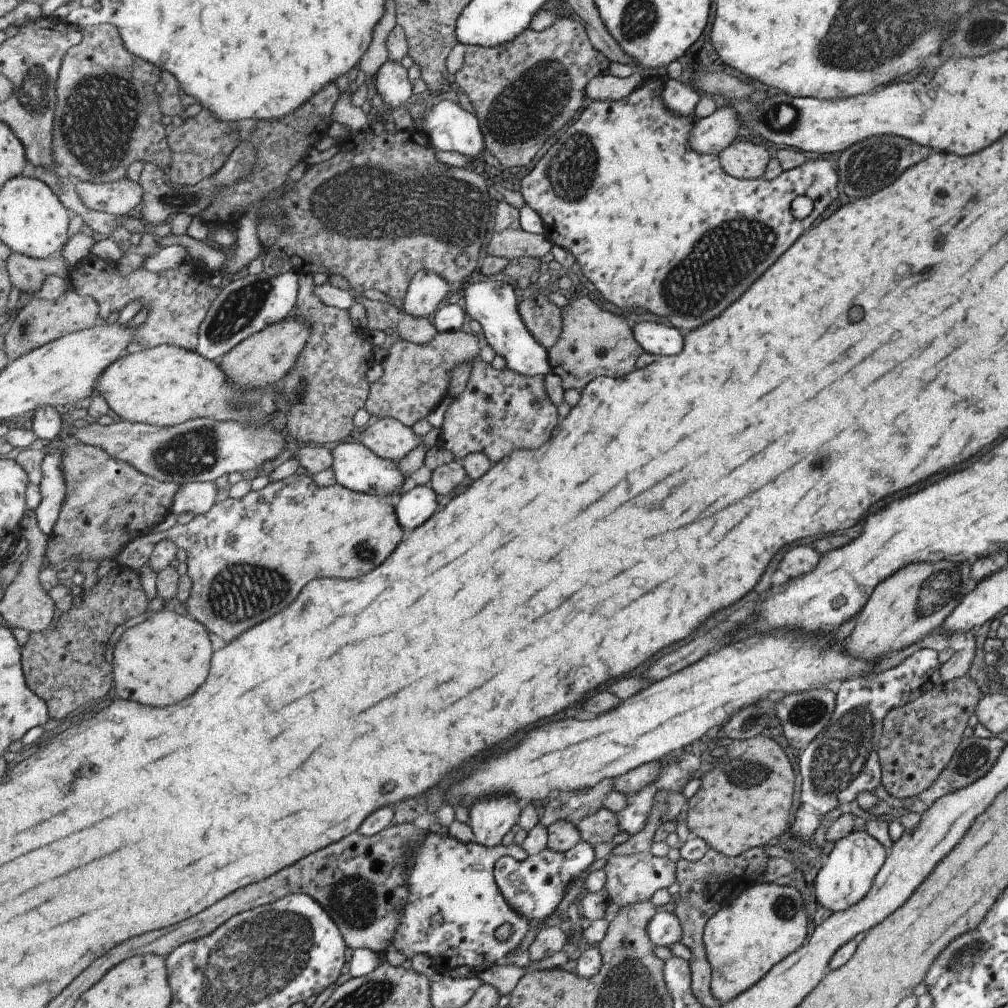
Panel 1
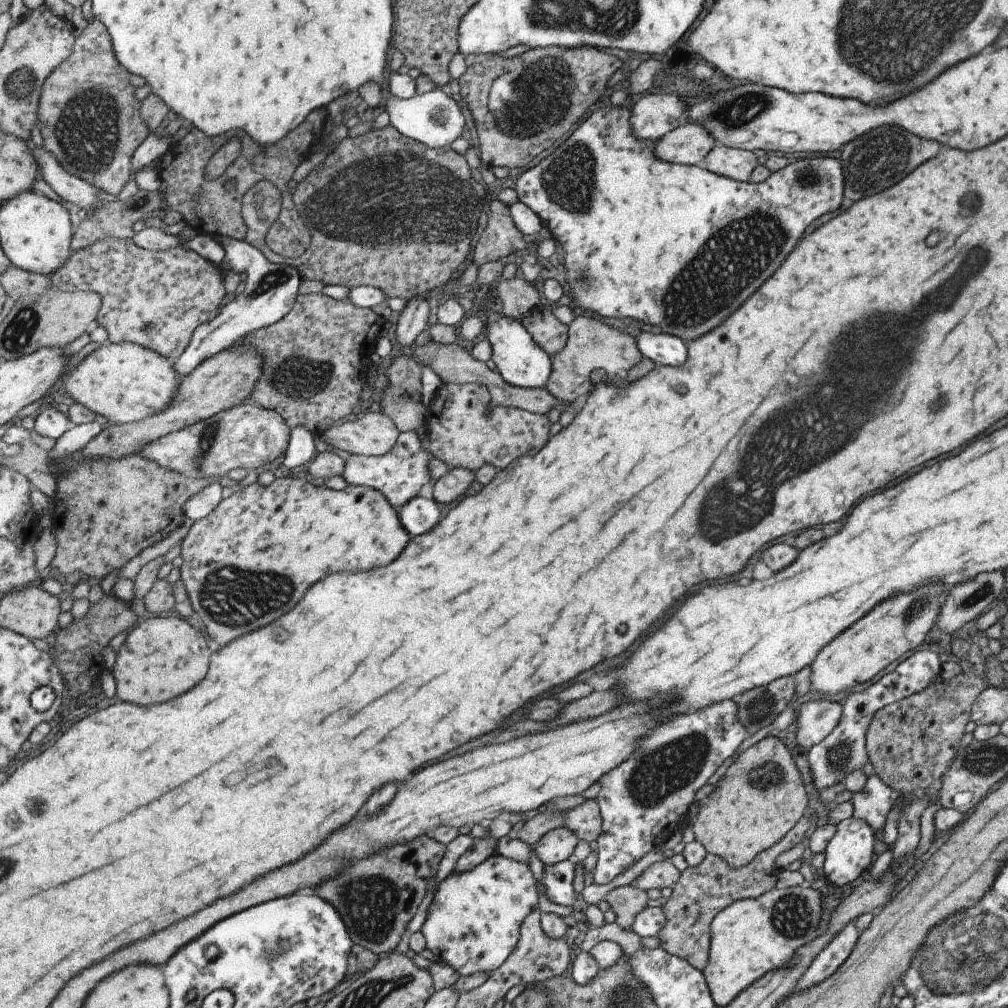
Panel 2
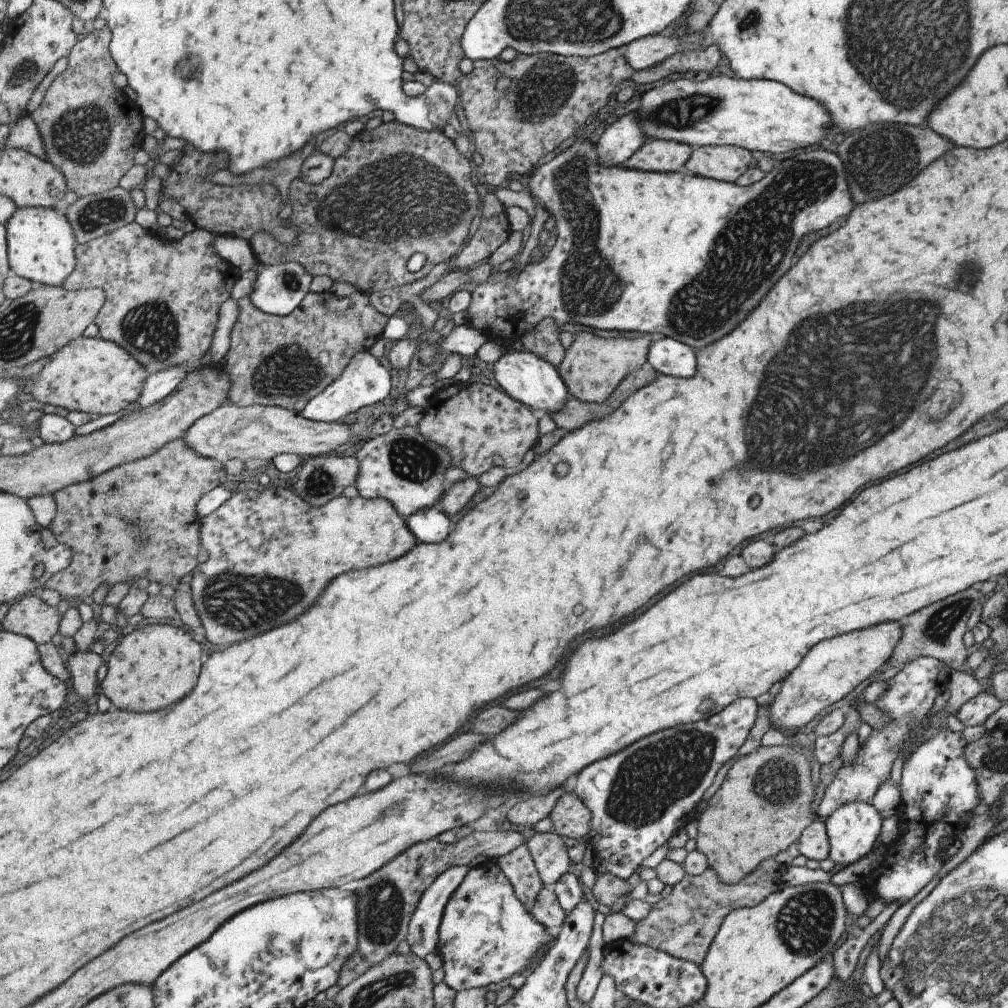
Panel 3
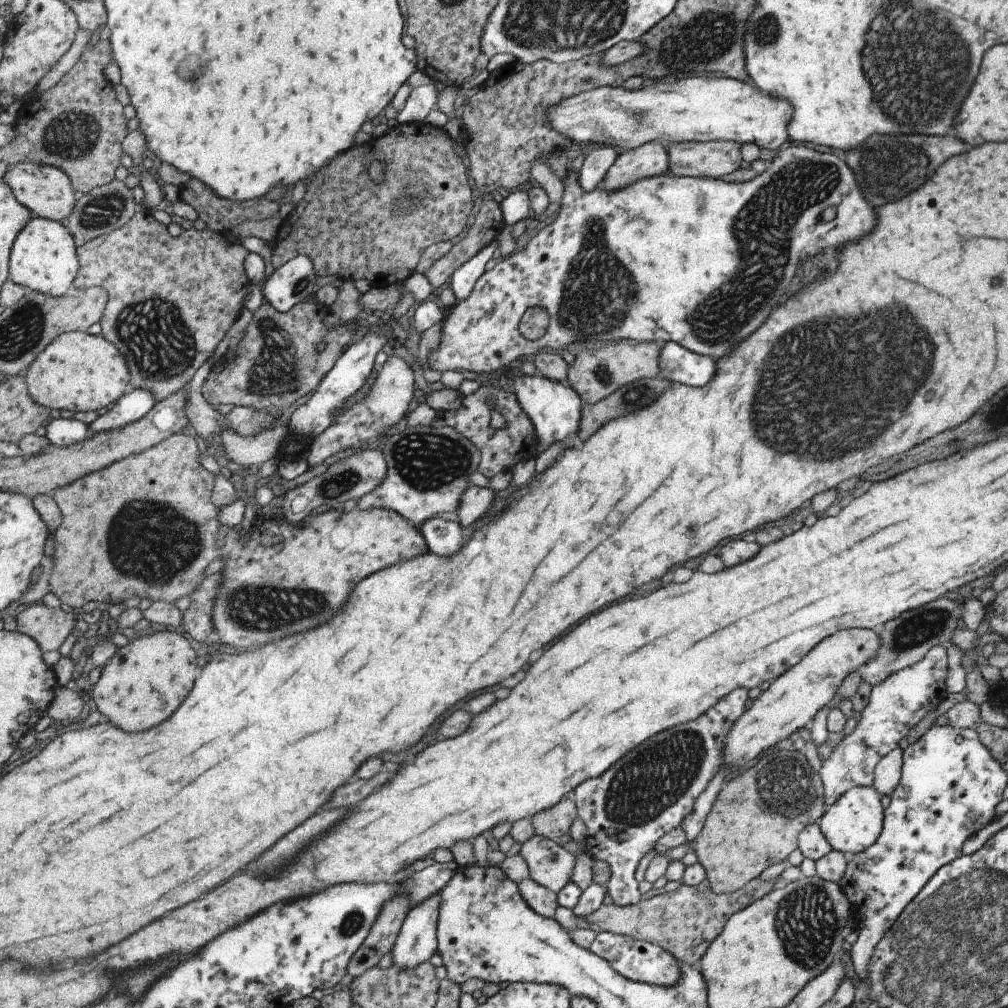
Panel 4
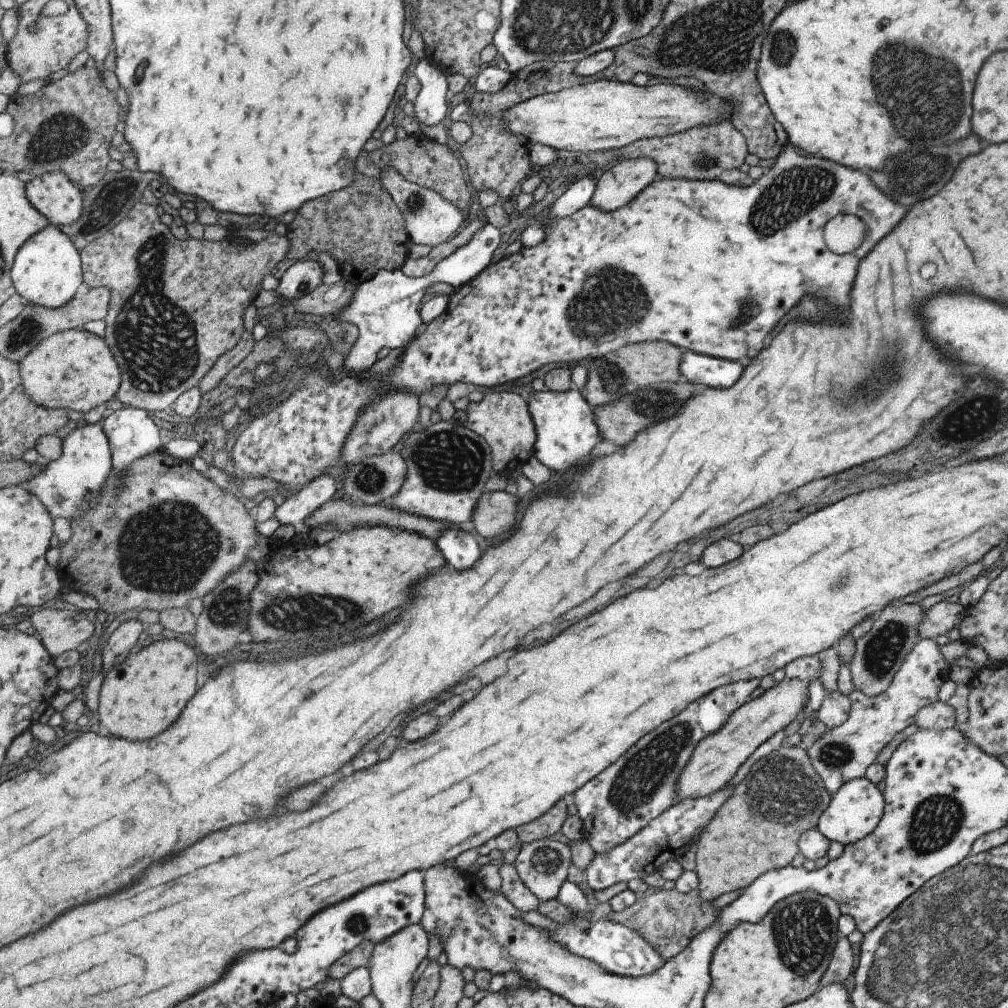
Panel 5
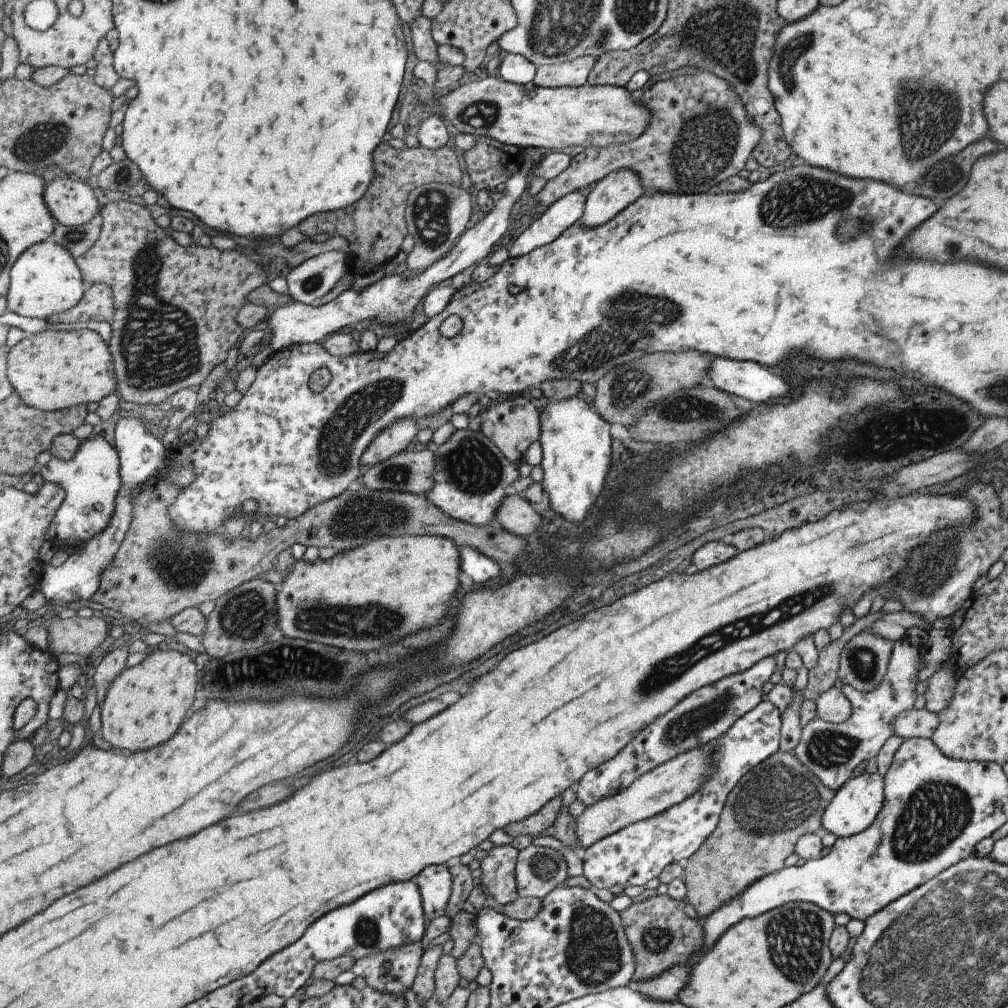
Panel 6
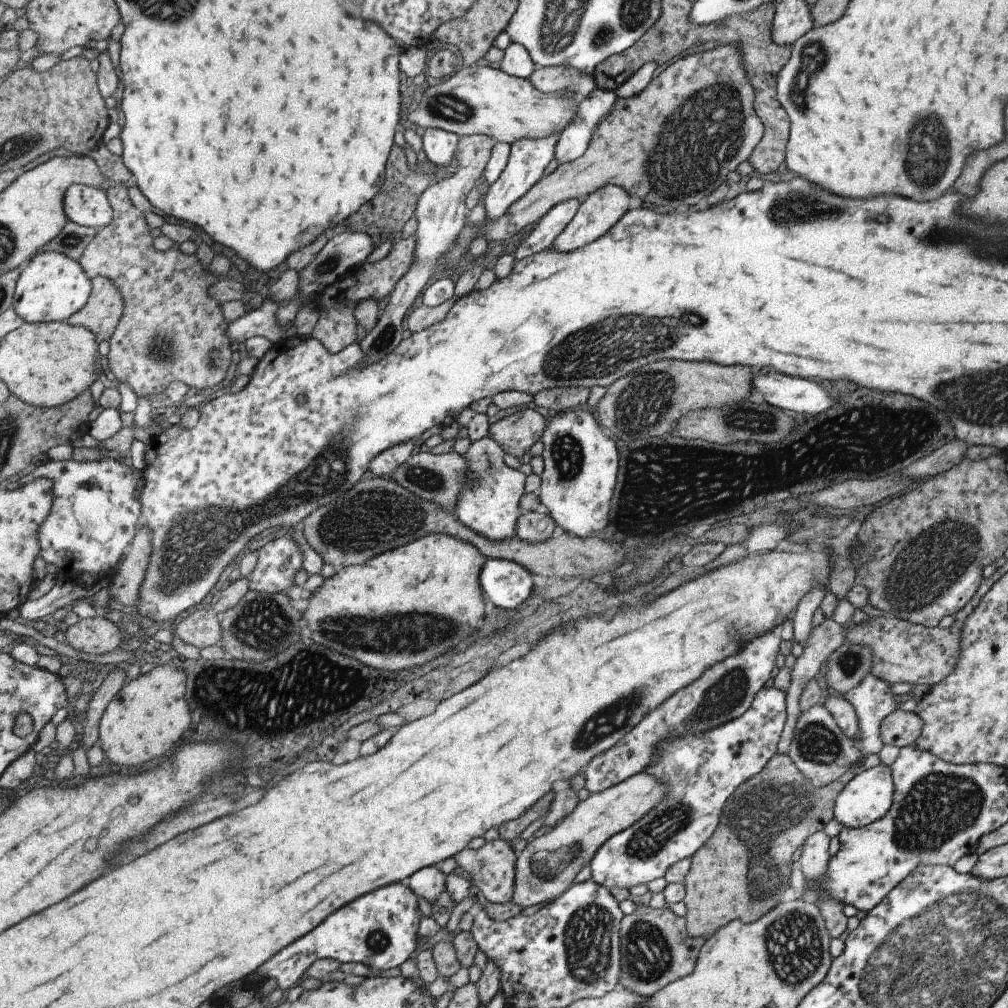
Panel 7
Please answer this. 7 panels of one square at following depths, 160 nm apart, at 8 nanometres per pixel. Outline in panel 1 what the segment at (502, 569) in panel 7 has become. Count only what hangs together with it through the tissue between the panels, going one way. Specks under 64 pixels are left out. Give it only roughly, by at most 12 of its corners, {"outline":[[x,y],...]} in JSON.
{"outline":[[411,485],[399,495],[397,516],[405,530],[425,524],[437,508],[430,485]]}

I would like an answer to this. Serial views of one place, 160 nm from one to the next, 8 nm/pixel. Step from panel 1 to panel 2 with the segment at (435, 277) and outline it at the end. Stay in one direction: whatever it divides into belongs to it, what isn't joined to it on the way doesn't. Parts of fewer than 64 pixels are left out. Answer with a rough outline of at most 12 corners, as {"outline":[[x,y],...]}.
{"outline":[[426,295],[407,302],[396,315],[396,338],[411,348],[428,328]]}

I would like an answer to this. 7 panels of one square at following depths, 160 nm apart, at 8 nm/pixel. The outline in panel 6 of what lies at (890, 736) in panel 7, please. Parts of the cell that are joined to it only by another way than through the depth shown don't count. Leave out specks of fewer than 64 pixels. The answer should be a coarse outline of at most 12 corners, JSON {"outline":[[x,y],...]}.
{"outline":[[925,708],[900,712],[894,734],[929,739],[938,714]]}

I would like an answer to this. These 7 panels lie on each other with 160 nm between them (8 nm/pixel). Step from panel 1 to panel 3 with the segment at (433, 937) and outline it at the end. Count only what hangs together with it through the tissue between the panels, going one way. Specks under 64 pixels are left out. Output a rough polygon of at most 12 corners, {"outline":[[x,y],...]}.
{"outline":[[470,868],[437,950],[456,991],[527,972],[553,931],[506,872]]}

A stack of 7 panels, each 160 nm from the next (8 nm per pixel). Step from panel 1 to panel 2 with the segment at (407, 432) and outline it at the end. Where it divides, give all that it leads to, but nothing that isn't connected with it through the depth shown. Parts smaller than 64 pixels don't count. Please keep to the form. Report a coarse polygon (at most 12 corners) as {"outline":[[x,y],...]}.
{"outline":[[383,410],[335,425],[315,440],[355,455],[381,456],[401,432]]}

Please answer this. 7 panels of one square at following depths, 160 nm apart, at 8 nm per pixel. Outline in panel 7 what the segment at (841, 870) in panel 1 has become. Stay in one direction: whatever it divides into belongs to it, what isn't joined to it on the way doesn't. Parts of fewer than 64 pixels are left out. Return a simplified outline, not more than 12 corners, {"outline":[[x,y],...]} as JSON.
{"outline":[[890,768],[862,769],[837,795],[833,819],[858,829],[880,819]]}

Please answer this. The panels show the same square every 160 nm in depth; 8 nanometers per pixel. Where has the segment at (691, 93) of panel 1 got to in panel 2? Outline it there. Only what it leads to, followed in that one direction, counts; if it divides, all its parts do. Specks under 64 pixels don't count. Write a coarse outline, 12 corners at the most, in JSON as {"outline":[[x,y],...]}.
{"outline":[[675,92],[644,95],[628,123],[640,139],[680,125],[689,103]]}

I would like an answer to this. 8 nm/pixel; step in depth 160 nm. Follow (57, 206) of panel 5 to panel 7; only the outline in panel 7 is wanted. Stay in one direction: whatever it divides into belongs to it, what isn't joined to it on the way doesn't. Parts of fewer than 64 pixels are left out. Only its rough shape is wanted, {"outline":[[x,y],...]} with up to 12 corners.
{"outline":[[74,184],[66,215],[81,226],[103,228],[114,219],[106,192]]}

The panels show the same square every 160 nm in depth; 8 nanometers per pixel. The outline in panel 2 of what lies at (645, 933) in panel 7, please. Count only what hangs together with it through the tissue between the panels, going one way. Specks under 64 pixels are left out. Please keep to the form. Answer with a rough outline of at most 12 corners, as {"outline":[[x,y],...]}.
{"outline":[[803,815],[747,864],[706,853],[660,908],[656,934],[701,971],[711,919],[775,888],[775,858],[804,839]]}

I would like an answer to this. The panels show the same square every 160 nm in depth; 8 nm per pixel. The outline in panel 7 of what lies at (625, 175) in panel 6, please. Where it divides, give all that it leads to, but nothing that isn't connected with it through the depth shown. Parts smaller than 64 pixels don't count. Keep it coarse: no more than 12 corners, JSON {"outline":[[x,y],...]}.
{"outline":[[612,184],[590,192],[549,249],[570,251],[607,232],[629,208]]}

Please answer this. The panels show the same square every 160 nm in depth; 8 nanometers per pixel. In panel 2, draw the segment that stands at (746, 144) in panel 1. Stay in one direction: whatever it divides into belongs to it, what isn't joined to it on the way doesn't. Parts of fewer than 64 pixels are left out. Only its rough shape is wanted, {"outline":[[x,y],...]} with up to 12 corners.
{"outline":[[715,144],[703,167],[745,182],[759,162],[751,151]]}

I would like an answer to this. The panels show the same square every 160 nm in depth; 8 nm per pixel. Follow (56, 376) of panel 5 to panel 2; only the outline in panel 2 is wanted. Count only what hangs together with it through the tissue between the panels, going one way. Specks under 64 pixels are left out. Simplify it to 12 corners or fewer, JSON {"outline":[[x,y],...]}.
{"outline":[[106,342],[65,378],[75,402],[119,425],[178,395],[175,361]]}

